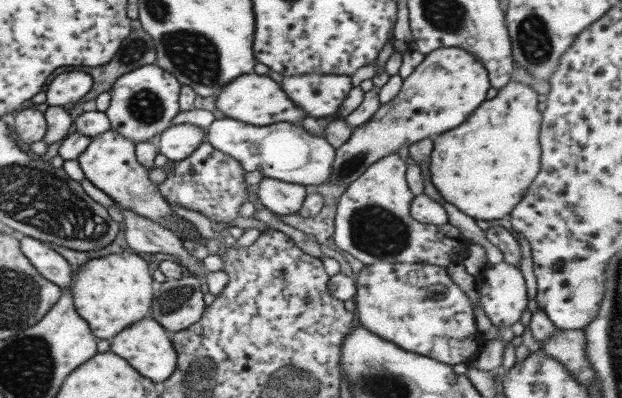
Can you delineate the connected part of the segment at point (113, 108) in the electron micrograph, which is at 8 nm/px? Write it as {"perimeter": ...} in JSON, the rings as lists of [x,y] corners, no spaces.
{"perimeter":[[[149,64],[119,77],[109,92],[110,105],[105,110],[111,128],[135,144],[156,141],[157,137],[171,126],[171,120],[179,110],[180,82],[167,70]]]}

